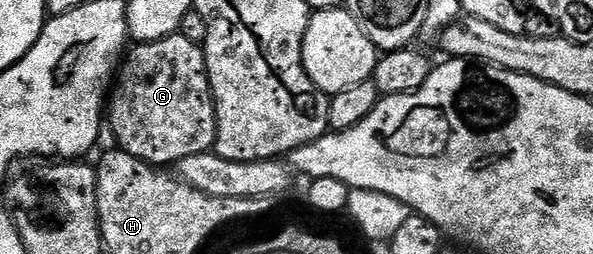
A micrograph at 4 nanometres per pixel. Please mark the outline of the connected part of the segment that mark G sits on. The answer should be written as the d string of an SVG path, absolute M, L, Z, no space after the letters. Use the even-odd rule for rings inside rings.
M178 32L172 34L169 38L163 38L157 42L142 42L133 45L127 51L126 57L123 59L122 65L119 67L114 79L114 85L111 87L110 101L106 106L106 121L113 128L119 149L130 152L130 156L140 158L143 162L151 162L157 168L168 168L171 167L171 162L172 165L179 164L179 162L186 160L190 156L209 153L216 144L216 102L212 99L212 85L208 79L204 47L186 40L186 36L182 36Z

